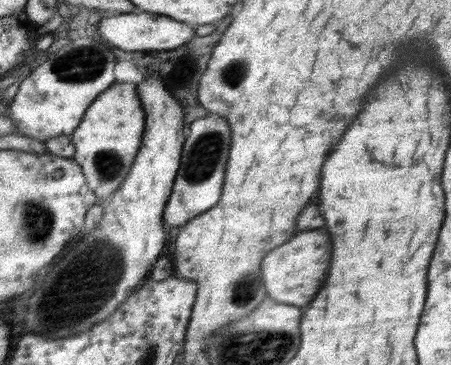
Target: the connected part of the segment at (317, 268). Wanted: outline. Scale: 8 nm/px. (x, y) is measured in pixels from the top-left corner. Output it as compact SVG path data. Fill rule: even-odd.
M312 230L296 234L296 238L288 242L288 246L280 246L280 250L274 249L274 252L268 253L262 262L262 278L267 287L267 296L280 304L306 308L327 280L330 256L332 240L328 232Z

